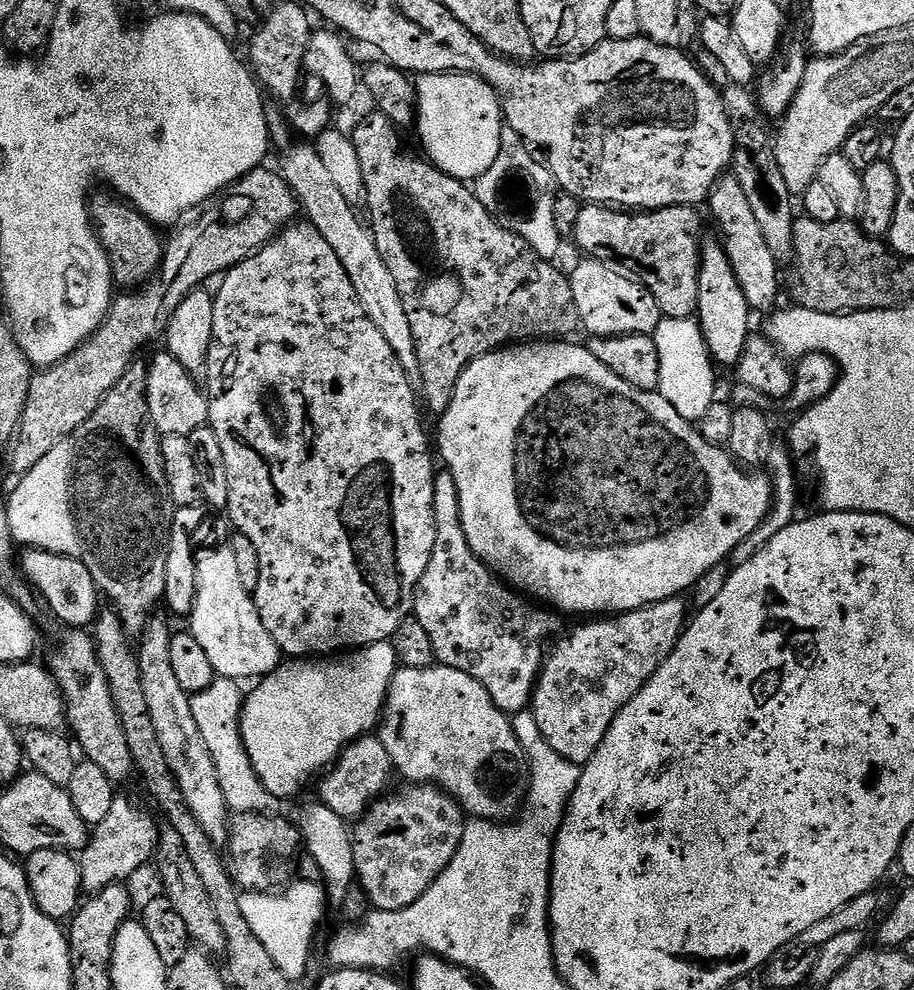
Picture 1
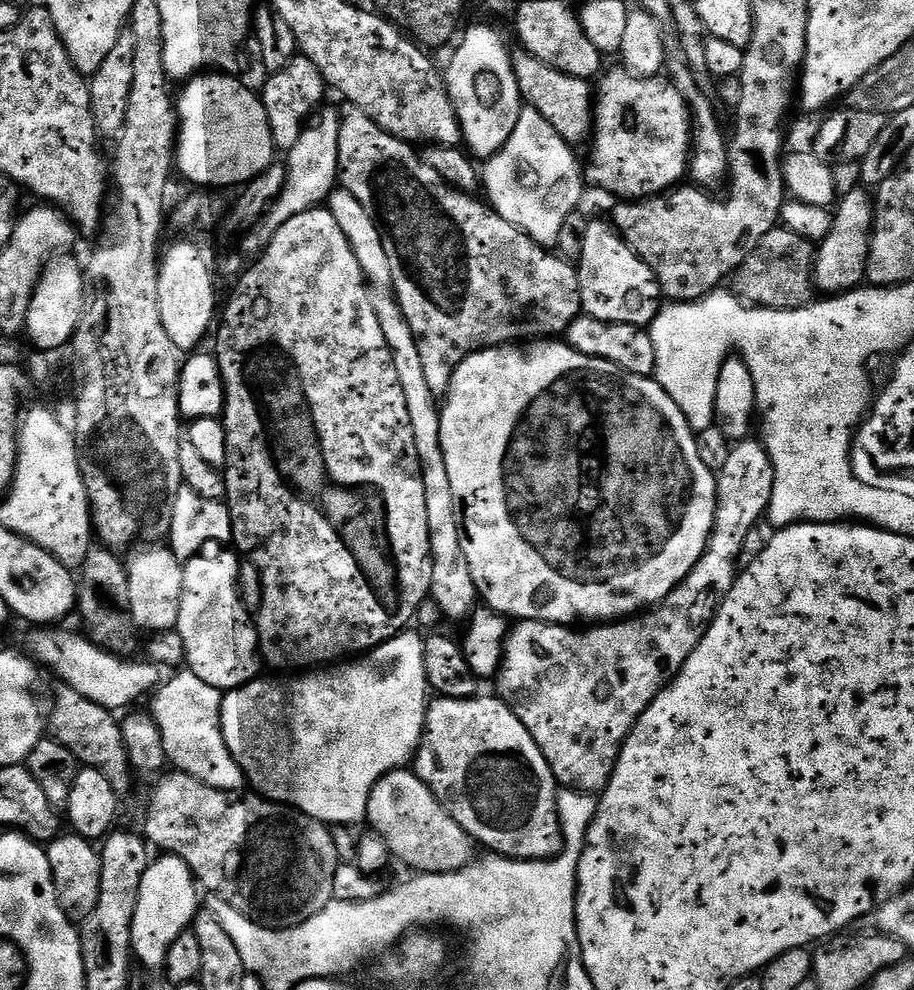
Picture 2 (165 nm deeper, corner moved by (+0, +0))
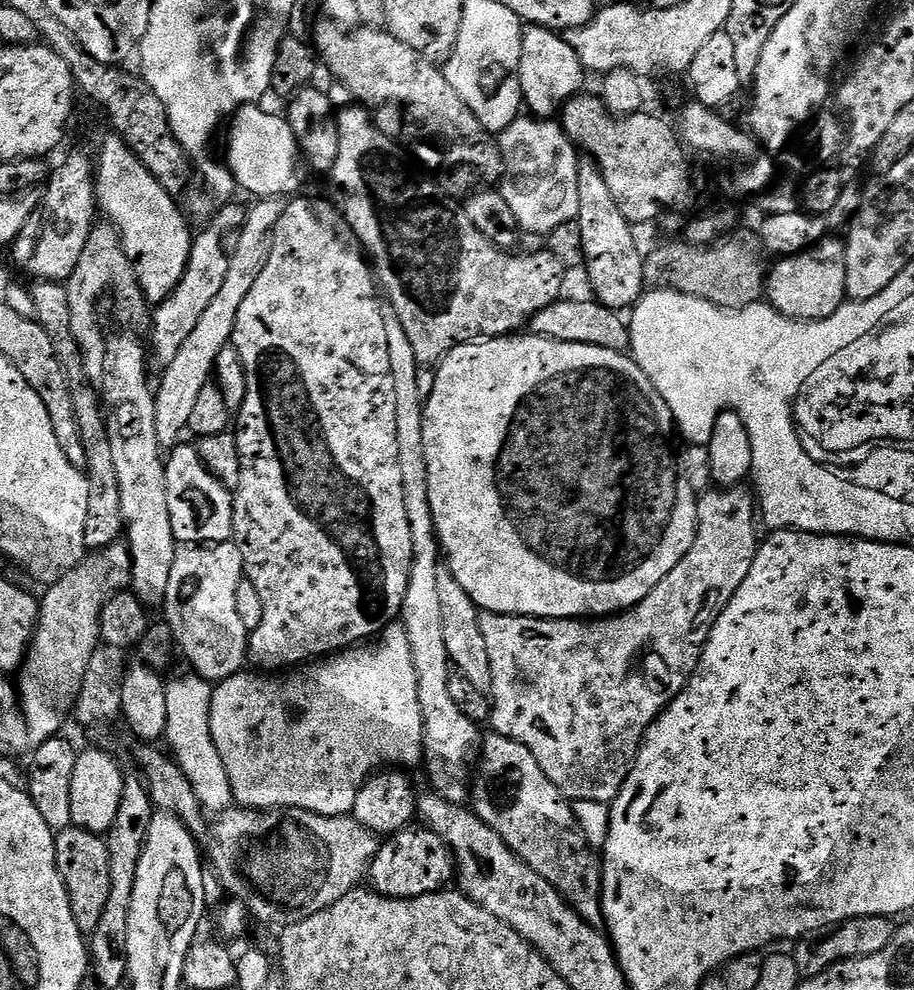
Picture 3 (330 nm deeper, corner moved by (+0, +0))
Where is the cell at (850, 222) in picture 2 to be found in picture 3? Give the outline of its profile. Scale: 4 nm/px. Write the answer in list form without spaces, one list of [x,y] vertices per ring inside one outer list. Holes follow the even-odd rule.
[[[825,238],[796,256],[777,259],[771,265],[766,300],[775,312],[791,320],[825,320],[846,303],[846,250],[844,240]]]

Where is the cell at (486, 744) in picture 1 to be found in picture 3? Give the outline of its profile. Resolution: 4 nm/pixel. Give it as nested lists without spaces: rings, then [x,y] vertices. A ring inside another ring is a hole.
[[[488,734],[488,737],[483,737],[482,752],[484,748],[484,761],[480,764],[480,777],[473,779],[470,784],[470,807],[475,812],[478,818],[482,818],[482,822],[486,822],[486,826],[490,826],[490,830],[494,830],[494,834],[498,834],[498,838],[502,838],[502,842],[506,842],[506,846],[510,846],[510,850],[518,857],[522,863],[530,870],[534,870],[542,878],[546,878],[546,882],[550,882],[550,886],[554,886],[560,892],[560,895],[567,900],[568,905],[576,911],[577,914],[584,919],[587,924],[592,927],[603,929],[605,927],[604,911],[602,910],[602,860],[596,852],[593,845],[586,838],[584,829],[580,823],[574,818],[572,806],[569,801],[564,799],[564,796],[554,786],[554,782],[550,782],[550,778],[546,778],[546,770],[542,770],[542,766],[538,766],[538,758],[534,758],[534,754],[530,754],[530,750],[522,742],[511,740],[505,736]]]

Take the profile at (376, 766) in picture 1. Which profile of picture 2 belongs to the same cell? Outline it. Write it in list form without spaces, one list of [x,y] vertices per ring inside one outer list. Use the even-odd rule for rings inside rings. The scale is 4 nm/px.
[[[407,767],[388,772],[370,790],[366,820],[372,823],[369,824],[371,831],[384,839],[389,853],[395,859],[397,856],[406,867],[413,868],[413,873],[457,872],[474,859],[472,837],[450,818],[426,782]]]

